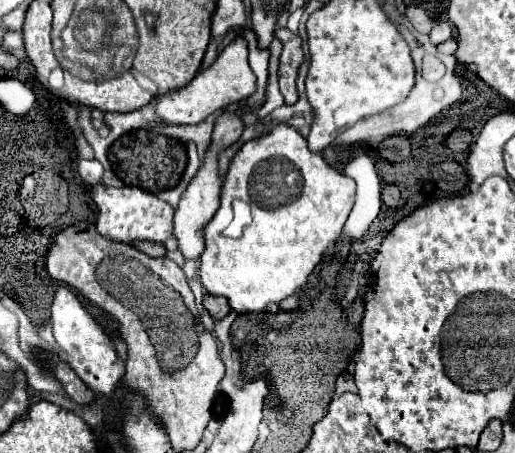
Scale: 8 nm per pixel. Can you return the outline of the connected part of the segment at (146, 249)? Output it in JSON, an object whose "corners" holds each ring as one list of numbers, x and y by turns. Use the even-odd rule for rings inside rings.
{"corners":[[132,243,132,245,134,245,138,251,150,255,150,257,164,257,164,255,166,255,164,245,160,245,160,243]]}

